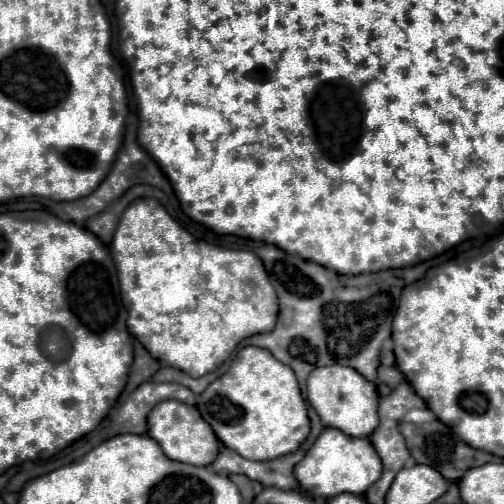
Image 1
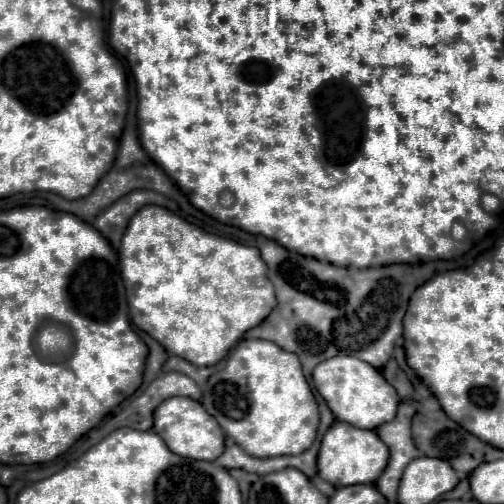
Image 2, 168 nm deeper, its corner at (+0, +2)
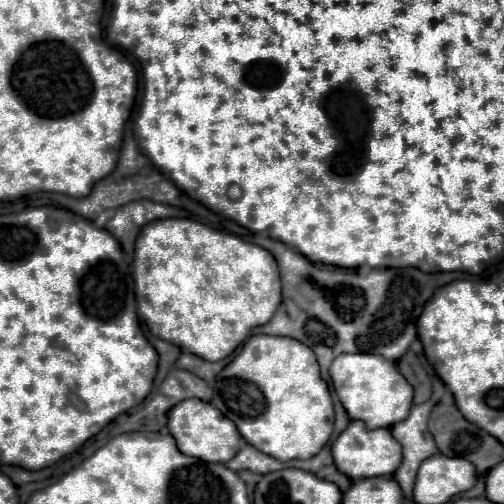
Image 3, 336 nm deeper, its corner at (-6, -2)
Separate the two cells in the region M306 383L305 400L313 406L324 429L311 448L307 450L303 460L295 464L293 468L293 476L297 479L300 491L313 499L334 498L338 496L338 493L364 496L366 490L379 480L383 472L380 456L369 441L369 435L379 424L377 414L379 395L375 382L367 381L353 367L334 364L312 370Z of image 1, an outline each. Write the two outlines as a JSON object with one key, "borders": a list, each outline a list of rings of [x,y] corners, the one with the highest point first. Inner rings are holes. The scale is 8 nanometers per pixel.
{"borders":[[[[339,364],[315,368],[306,383],[305,400],[313,406],[323,427],[337,428],[354,437],[369,437],[377,428],[379,395],[376,384],[367,381],[357,369]]],[[[324,427],[303,460],[293,468],[293,476],[297,479],[300,491],[313,499],[334,498],[338,493],[364,496],[366,490],[379,480],[382,472],[380,456],[373,448],[369,437],[349,436],[331,427]]]]}

